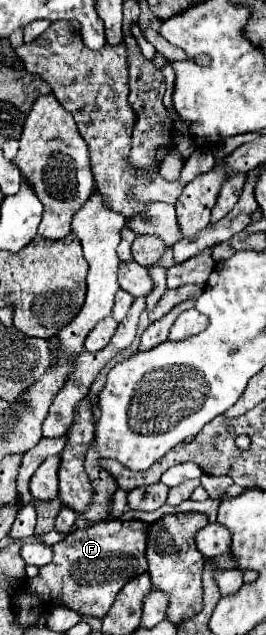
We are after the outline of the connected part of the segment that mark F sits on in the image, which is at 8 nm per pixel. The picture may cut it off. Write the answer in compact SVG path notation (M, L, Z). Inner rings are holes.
M112 520L72 532L66 540L52 546L52 562L40 568L38 578L28 580L28 590L38 594L44 608L62 604L82 616L102 618L124 584L148 572L148 528L150 524L142 520Z

